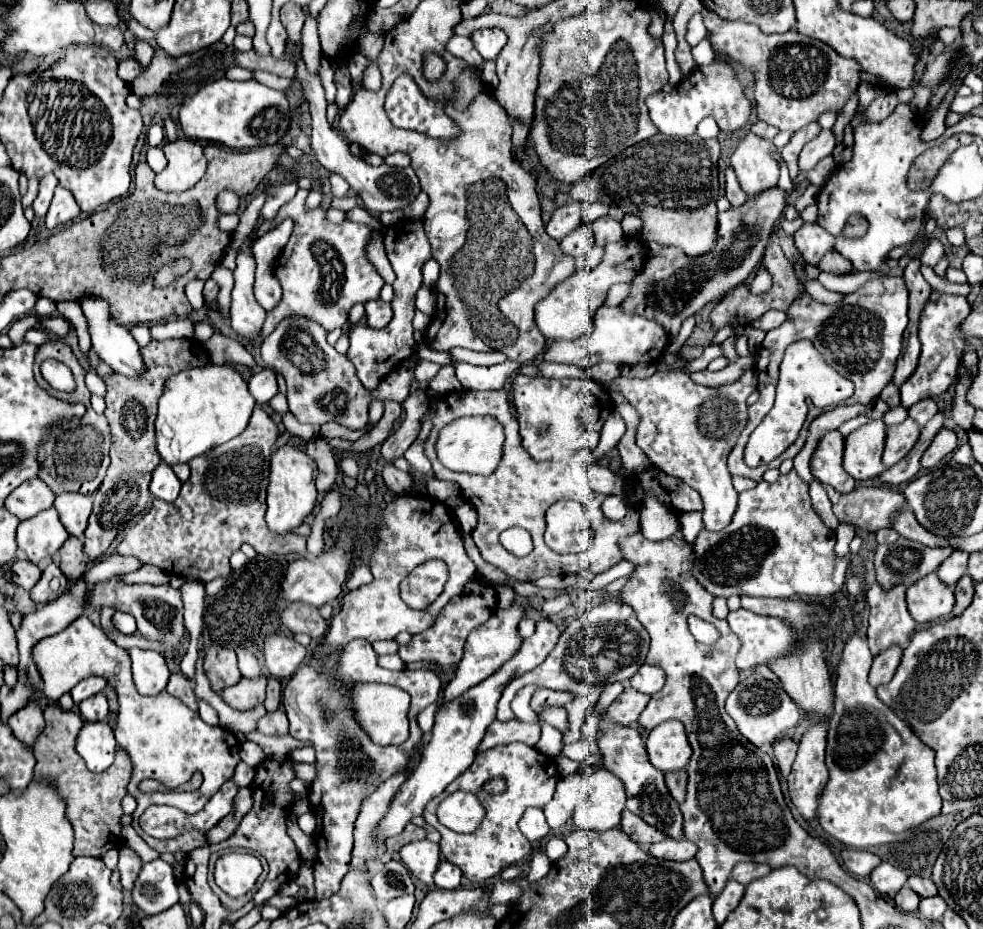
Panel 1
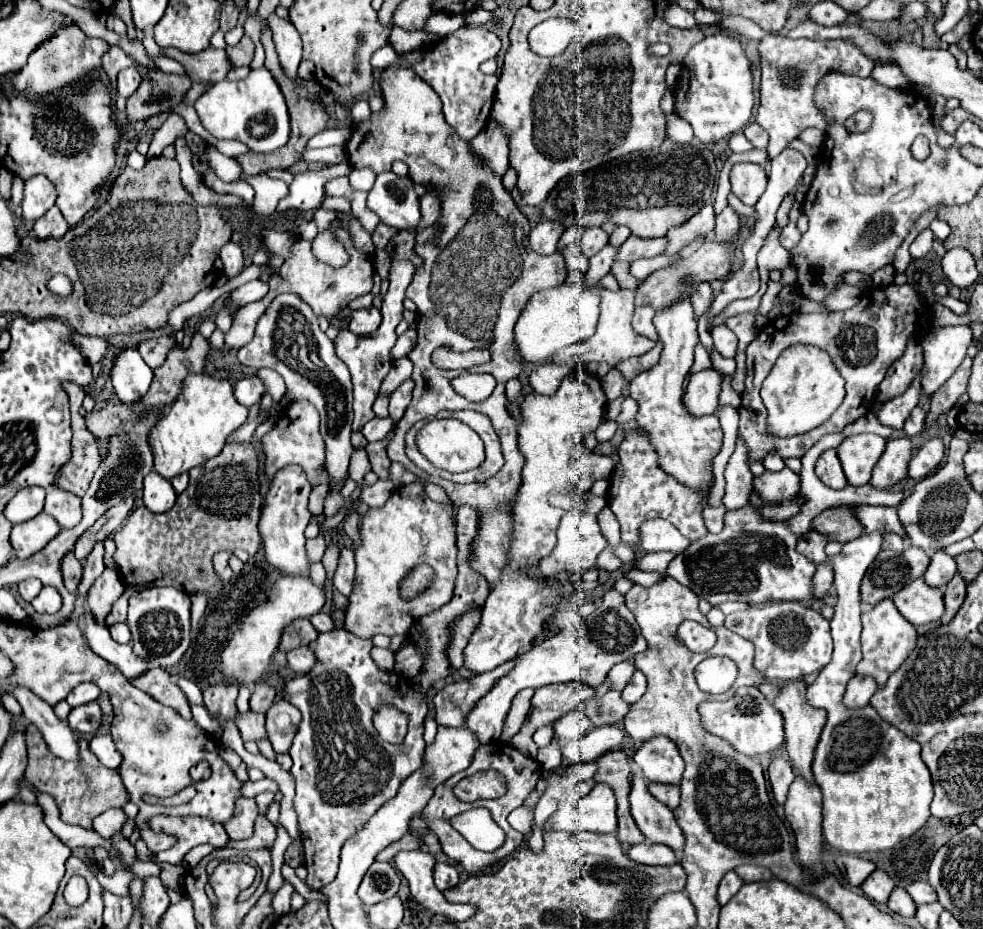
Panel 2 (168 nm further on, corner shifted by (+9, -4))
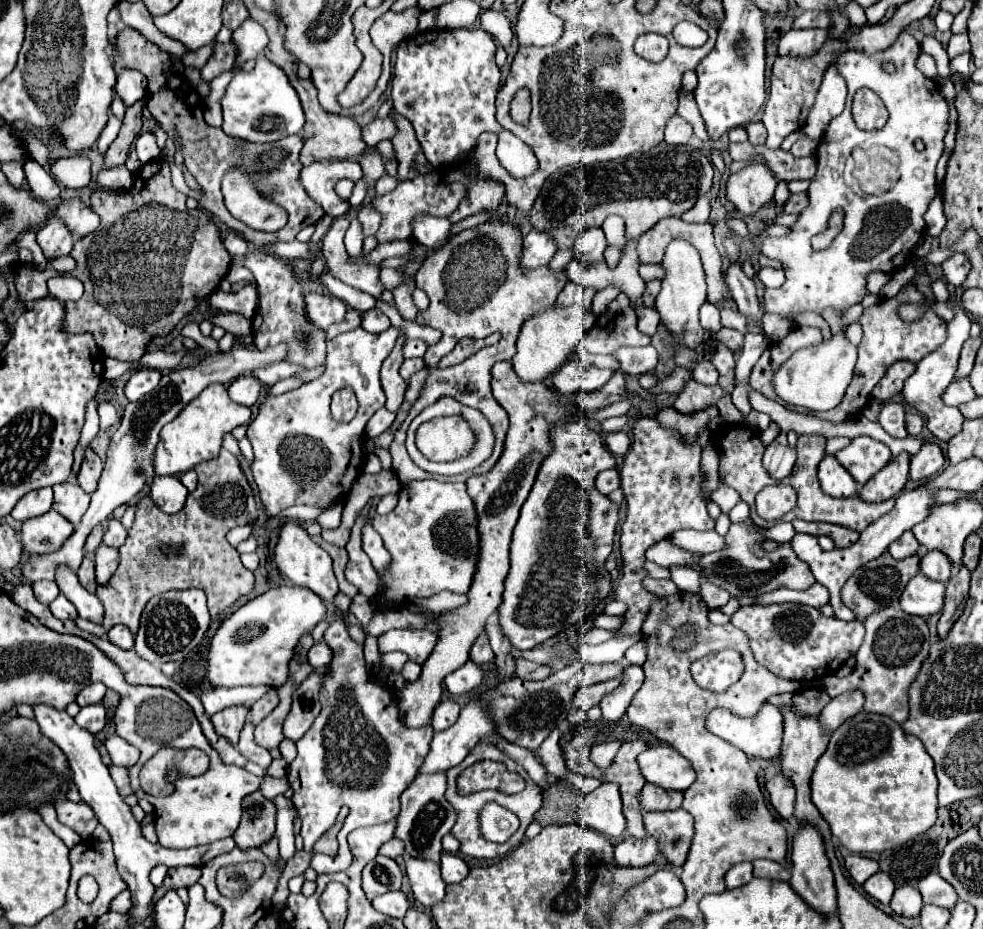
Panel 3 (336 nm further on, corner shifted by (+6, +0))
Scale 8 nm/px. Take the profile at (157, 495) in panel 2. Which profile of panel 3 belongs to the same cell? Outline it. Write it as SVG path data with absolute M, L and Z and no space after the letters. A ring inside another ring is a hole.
M159 475L159 477L153 477L153 483L151 483L151 499L165 513L171 513L173 515L173 513L181 511L187 493L189 491L183 487L183 483L179 481L179 477L175 477L175 475Z

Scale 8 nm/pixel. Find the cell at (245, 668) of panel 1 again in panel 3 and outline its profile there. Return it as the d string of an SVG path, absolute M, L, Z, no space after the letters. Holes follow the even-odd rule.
M251 715L247 717L247 723L245 723L243 731L241 731L241 737L239 737L237 747L239 747L239 751L241 751L249 761L253 761L253 763L257 763L257 765L261 765L261 767L265 767L265 769L269 767L269 763L271 763L269 751L263 749L263 747L259 747L259 745L253 741L253 723L251 723Z

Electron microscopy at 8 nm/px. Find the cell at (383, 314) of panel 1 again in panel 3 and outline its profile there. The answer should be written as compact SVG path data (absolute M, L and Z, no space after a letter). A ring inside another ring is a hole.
M375 307L375 309L361 313L361 327L369 333L381 333L381 331L389 329L391 323L389 323L389 317Z

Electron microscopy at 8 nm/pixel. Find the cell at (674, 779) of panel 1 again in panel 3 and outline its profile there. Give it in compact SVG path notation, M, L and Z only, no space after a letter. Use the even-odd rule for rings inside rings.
M647 783L641 791L641 807L643 811L667 811L667 809L679 809L683 801L681 791L667 791L657 785Z

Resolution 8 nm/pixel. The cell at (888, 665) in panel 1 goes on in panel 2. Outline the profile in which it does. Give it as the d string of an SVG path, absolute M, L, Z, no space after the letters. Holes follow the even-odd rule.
M852 677L848 687L846 687L846 693L842 697L842 703L848 707L848 709L860 709L864 705L870 703L870 697L876 693L876 681L870 679L870 677Z

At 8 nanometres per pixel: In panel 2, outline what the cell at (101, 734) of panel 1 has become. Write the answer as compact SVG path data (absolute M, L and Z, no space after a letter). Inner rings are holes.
M96 735L92 741L90 741L90 749L94 751L94 755L110 769L118 769L120 761L122 761L122 755L118 753L114 741L110 735Z

